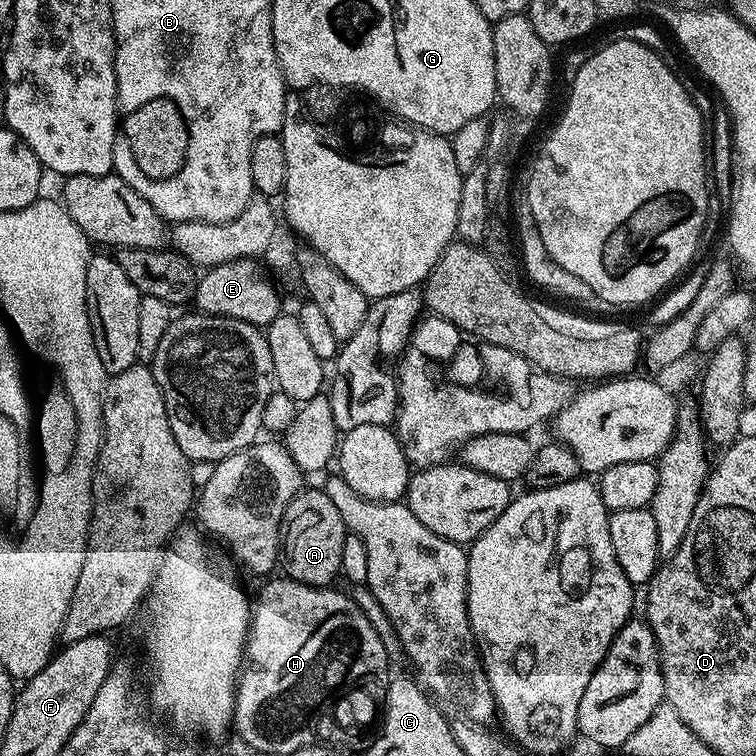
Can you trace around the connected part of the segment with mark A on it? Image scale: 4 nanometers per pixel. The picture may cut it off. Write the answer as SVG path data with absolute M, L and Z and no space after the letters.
M305 487L288 503L284 518L286 527L282 532L283 575L289 580L297 580L312 588L331 585L332 579L341 575L343 542L349 535L342 522L342 514L338 514L338 506L330 502L323 487Z

